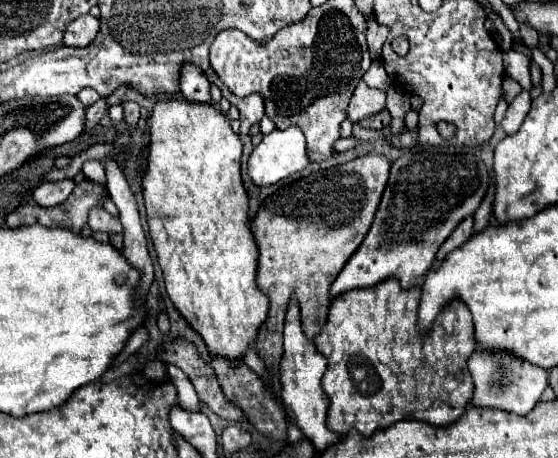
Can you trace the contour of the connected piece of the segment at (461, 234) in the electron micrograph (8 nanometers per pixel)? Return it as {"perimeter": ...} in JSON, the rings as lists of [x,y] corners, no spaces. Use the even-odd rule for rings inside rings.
{"perimeter":[[[474,217],[464,219],[464,223],[460,223],[460,227],[456,227],[456,231],[452,231],[452,235],[444,241],[444,245],[440,247],[436,259],[438,259],[438,261],[444,261],[450,251],[454,251],[454,249],[460,247],[462,243],[466,243],[466,241],[472,237],[472,227],[474,227]]]}

